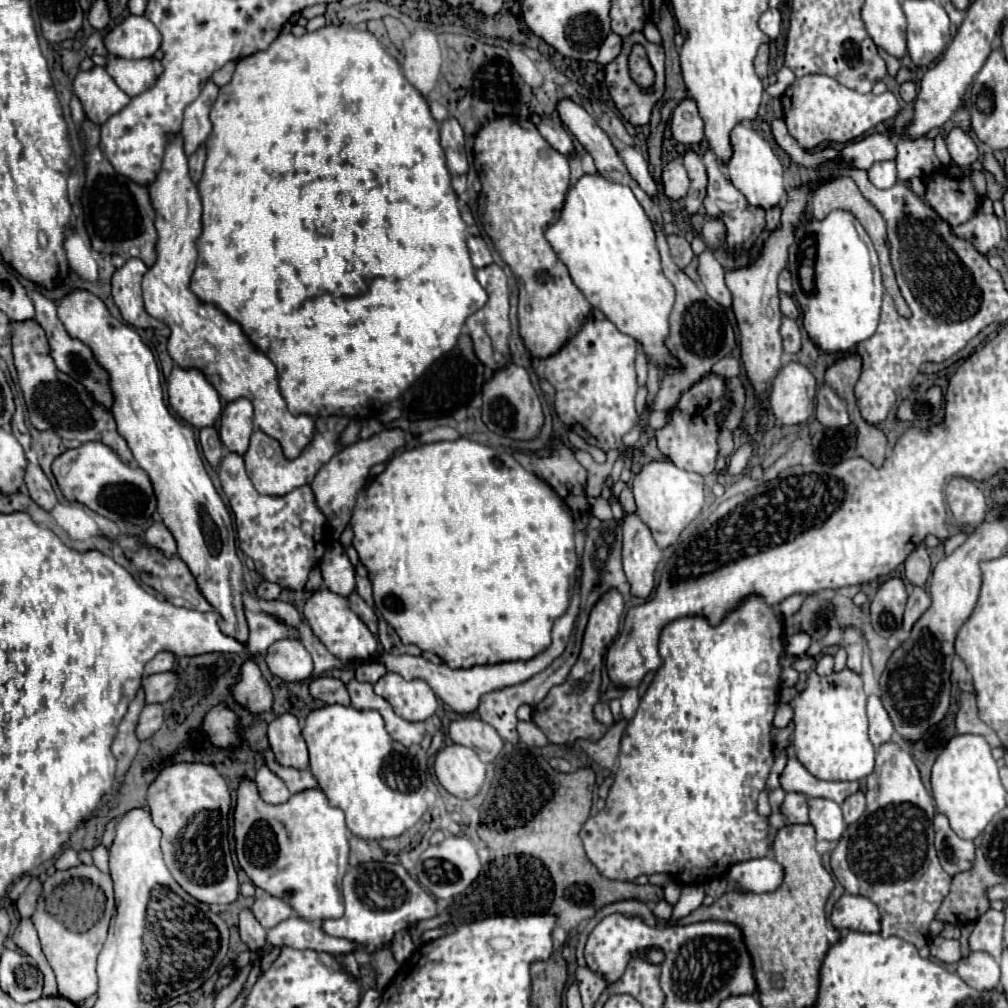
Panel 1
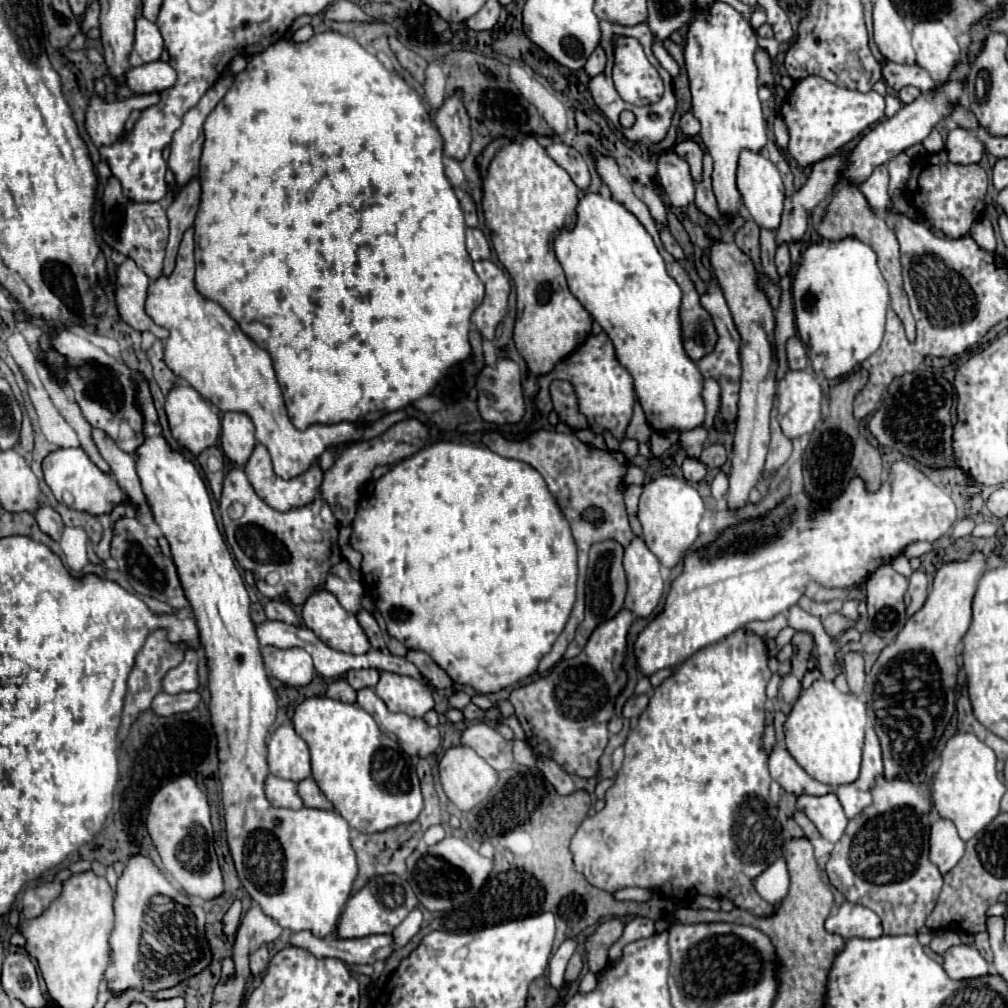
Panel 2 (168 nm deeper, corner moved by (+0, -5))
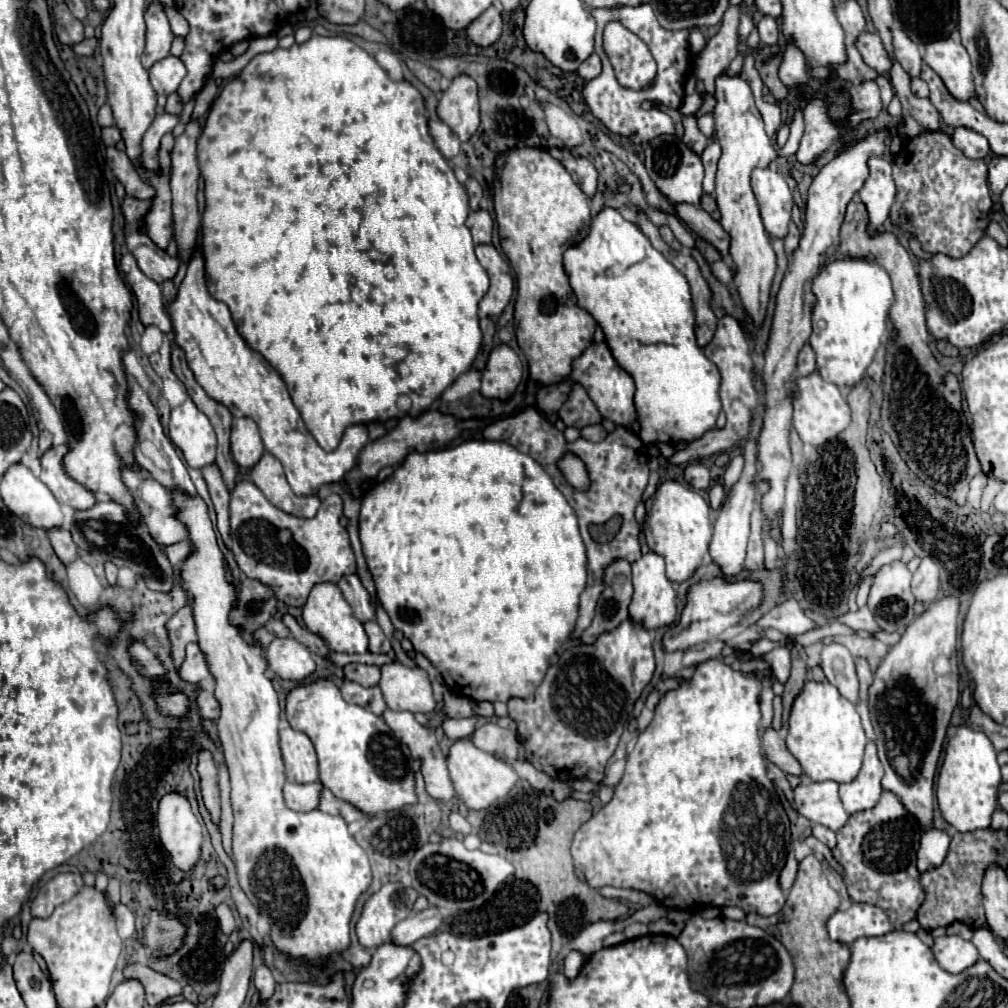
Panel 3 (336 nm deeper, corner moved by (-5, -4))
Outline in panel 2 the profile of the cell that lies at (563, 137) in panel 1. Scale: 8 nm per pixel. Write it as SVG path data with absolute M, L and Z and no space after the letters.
M555 140L555 142L547 148L547 154L549 154L563 170L567 170L567 174L569 174L571 180L577 184L577 188L587 190L587 186L591 184L589 168L587 168L583 156L581 156L575 148L563 144L561 140Z

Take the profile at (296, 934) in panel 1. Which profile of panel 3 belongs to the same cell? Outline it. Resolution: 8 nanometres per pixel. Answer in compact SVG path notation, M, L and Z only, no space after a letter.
M424 909L420 913L414 913L410 917L406 917L404 921L400 921L390 935L390 943L400 945L400 947L408 947L414 941L418 941L420 937L428 937L432 935L438 927L442 925L442 915L438 913L438 909Z

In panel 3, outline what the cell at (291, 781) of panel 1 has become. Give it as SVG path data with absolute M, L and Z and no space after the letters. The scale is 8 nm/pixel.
M322 789L318 809L324 811L324 813L330 813L330 815L340 815L340 817L344 817L348 823L366 817L364 813L360 813L360 811L358 811L356 807L352 807L350 803L346 803L346 801L342 801L342 799L338 799L338 797L334 797L332 791L328 791L328 789Z

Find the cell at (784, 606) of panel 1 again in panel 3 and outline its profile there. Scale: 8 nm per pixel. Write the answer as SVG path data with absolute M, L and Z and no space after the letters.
M824 645L820 665L826 679L838 687L838 691L852 703L858 703L858 679L854 669L854 657L844 645Z

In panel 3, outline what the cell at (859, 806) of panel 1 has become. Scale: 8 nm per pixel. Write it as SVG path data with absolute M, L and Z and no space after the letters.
M870 741L866 745L864 763L858 777L850 783L840 785L840 799L844 803L844 809L848 813L872 809L882 793L882 785L880 785L882 777L884 777L884 769L876 755L876 743Z

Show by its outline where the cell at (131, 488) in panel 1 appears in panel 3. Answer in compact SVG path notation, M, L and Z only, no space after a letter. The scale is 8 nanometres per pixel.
M58 445L48 449L42 455L40 479L48 485L48 489L54 493L54 497L60 503L66 503L78 511L86 511L96 505L96 495L66 473L64 455L68 451L70 451L68 445Z

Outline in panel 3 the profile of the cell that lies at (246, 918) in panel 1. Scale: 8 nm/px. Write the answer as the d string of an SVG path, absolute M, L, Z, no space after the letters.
M266 965L256 967L254 985L256 985L256 989L260 991L260 997L262 997L262 999L268 999L268 997L274 993L276 981L274 981L274 977L272 977L272 973L270 973L270 969L268 969Z

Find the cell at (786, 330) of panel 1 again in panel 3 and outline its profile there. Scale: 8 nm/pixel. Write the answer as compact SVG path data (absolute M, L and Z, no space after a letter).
M806 343L800 353L798 353L798 367L796 367L798 375L808 375L812 371L816 371L816 357L814 357L814 351L812 347Z

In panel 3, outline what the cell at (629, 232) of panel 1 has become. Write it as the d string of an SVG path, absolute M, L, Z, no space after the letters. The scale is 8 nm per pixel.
M604 207L596 217L592 217L588 235L580 243L566 249L564 269L578 305L598 321L616 363L630 373L636 383L634 405L642 427L640 439L644 443L662 441L674 445L680 441L694 441L710 431L720 413L720 373L696 345L694 313L686 277L652 247L650 239L638 225L626 221L612 207Z

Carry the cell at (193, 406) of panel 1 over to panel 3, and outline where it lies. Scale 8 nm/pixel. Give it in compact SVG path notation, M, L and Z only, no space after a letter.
M190 397L180 407L172 409L168 427L170 427L172 443L184 453L184 459L190 467L202 469L204 465L208 465L216 459L216 433L214 433L214 427L210 425L208 417L194 405L194 401Z

